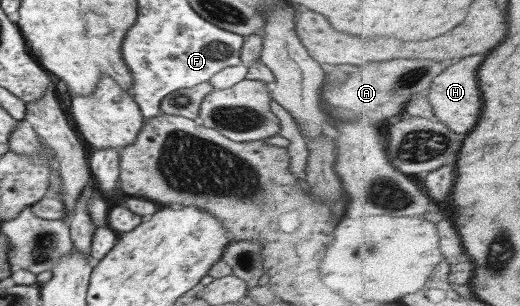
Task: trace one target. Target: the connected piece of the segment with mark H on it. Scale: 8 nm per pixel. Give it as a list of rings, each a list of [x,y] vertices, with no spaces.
[[[475,54],[471,58],[465,57],[458,60],[441,76],[438,76],[429,89],[429,98],[439,120],[448,124],[455,132],[461,132],[461,134],[473,132],[477,122],[481,120],[485,100],[483,100],[483,92],[481,92],[481,84],[479,84],[479,70],[485,60],[487,60],[487,54]]]

